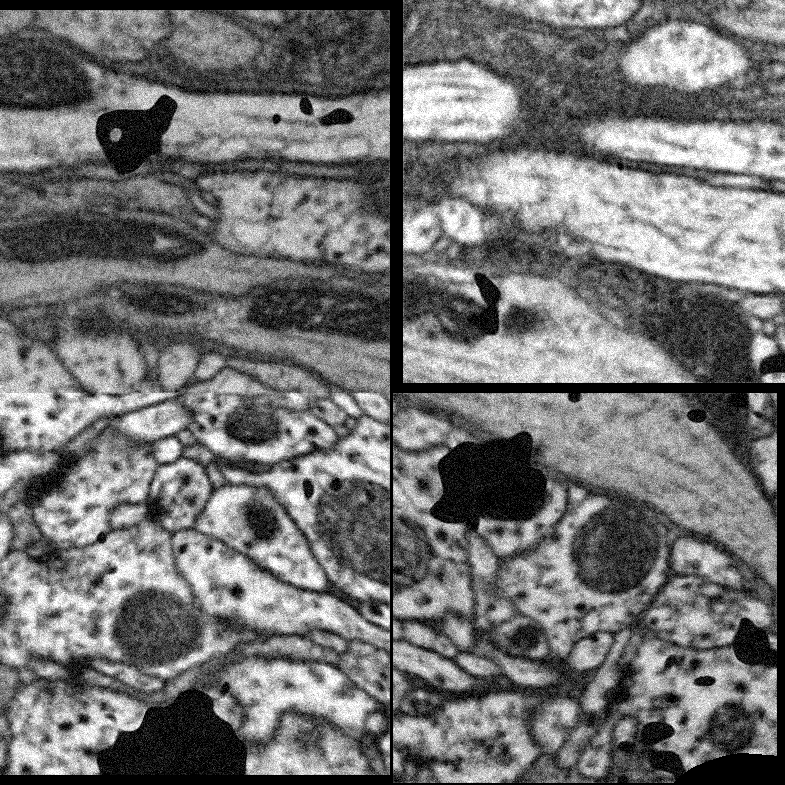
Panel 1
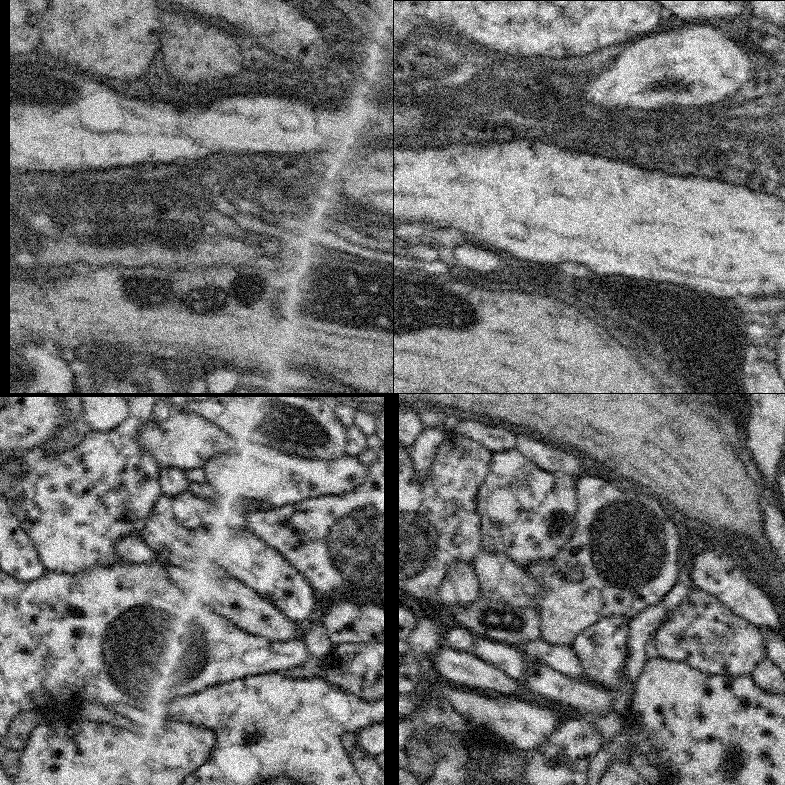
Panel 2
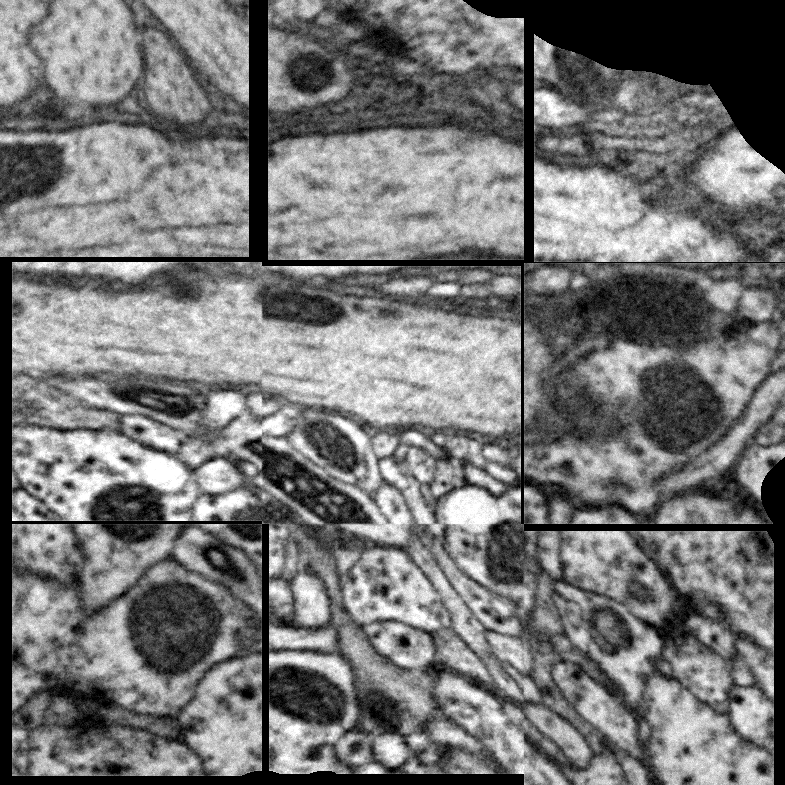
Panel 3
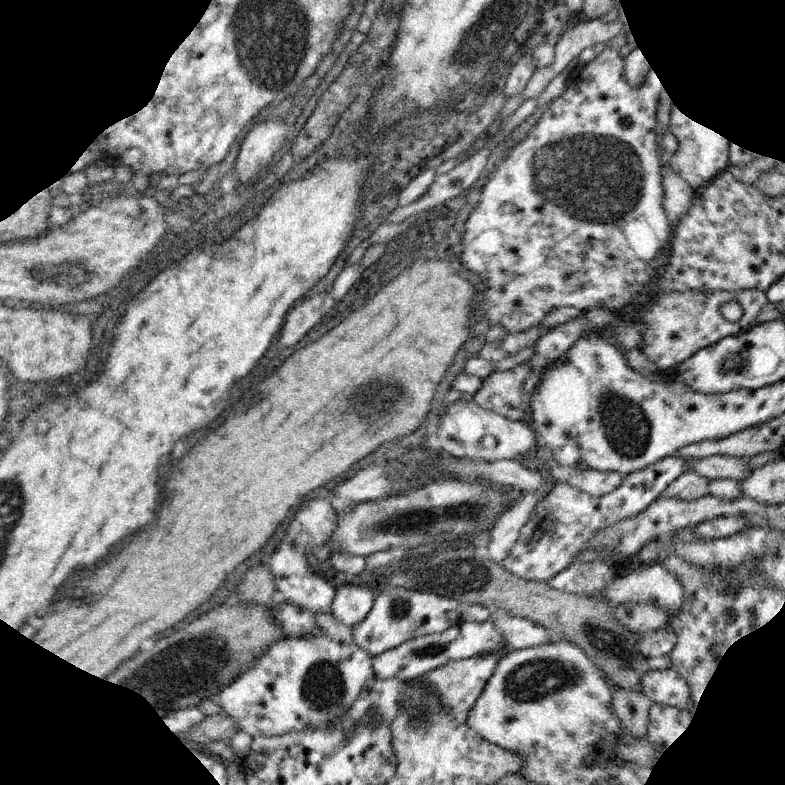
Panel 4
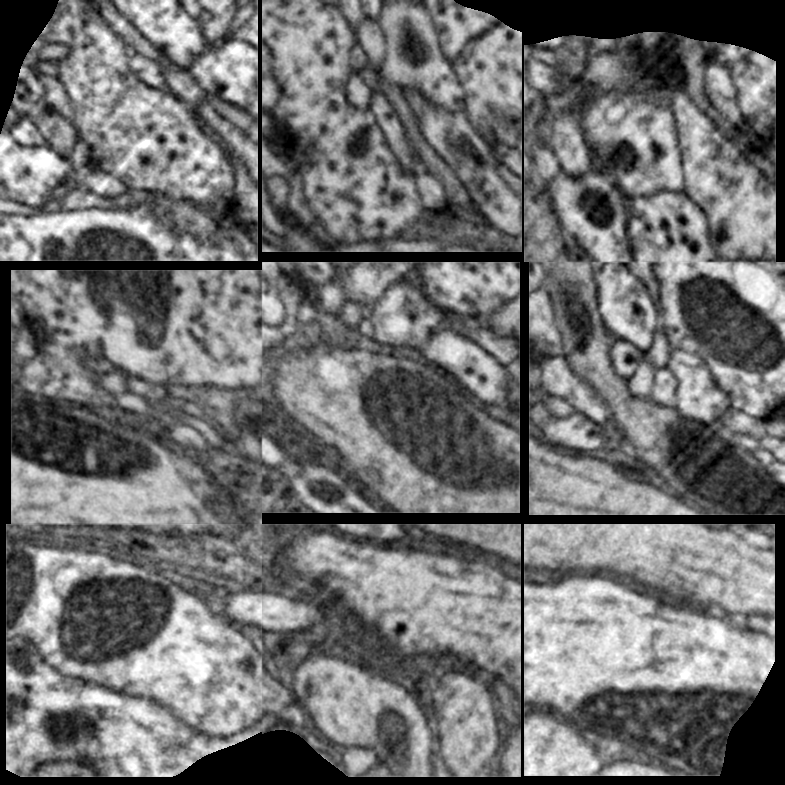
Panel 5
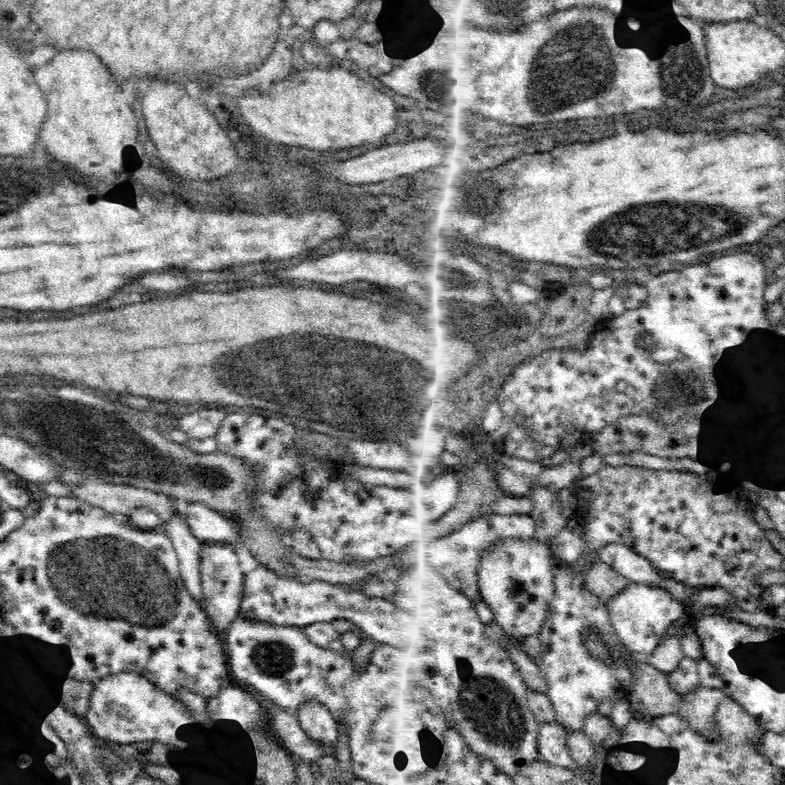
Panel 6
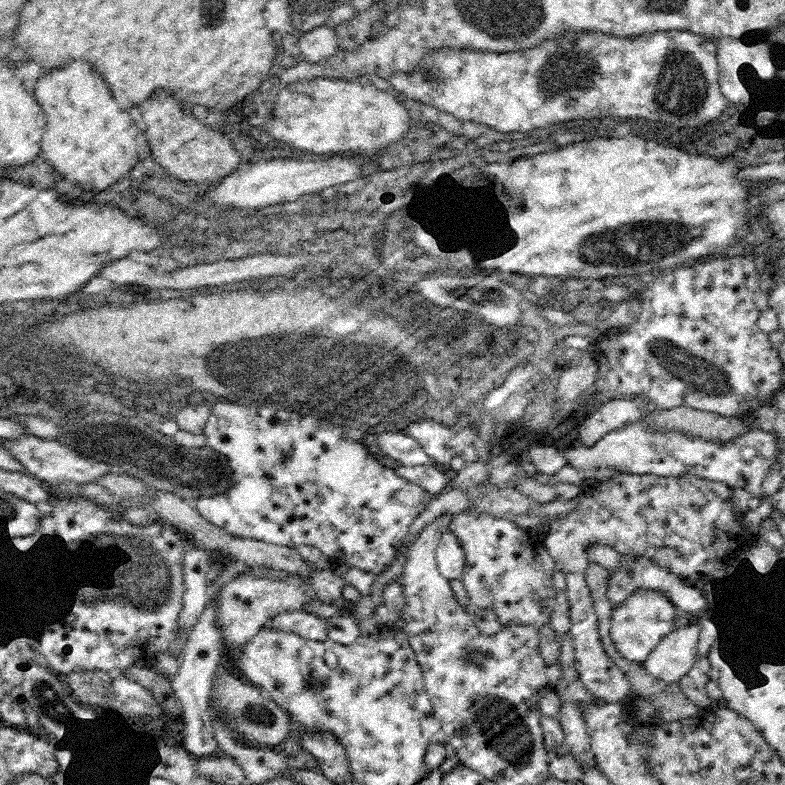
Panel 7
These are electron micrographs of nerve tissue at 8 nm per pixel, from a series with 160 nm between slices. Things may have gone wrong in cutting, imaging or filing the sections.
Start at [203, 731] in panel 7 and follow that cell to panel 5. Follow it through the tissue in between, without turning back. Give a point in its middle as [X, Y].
[623, 303]

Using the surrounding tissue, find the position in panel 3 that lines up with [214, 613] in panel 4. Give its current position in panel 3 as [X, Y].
[97, 395]

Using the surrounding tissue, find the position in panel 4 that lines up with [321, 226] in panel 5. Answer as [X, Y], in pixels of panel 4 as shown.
[570, 378]

